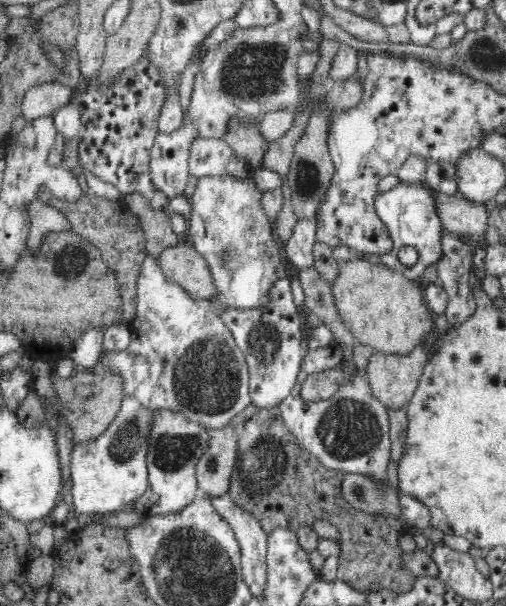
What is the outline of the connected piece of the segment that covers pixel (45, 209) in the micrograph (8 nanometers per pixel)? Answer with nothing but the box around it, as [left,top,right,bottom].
[26,200,73,260]

